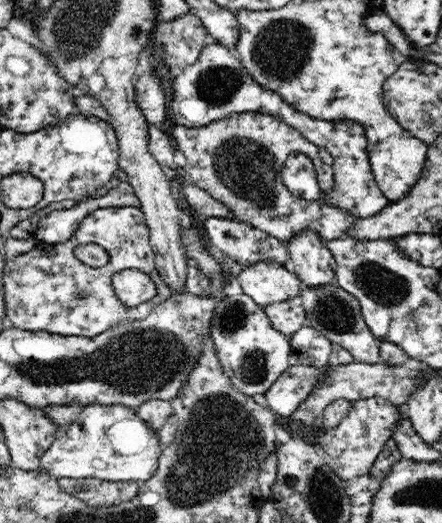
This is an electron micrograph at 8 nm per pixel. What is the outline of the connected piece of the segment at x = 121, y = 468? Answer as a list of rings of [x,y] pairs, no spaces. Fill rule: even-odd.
[[[122,405],[86,406],[74,423],[57,431],[57,440],[42,456],[41,468],[57,479],[97,478],[100,481],[134,481],[142,484],[157,472],[161,443],[137,414]]]

